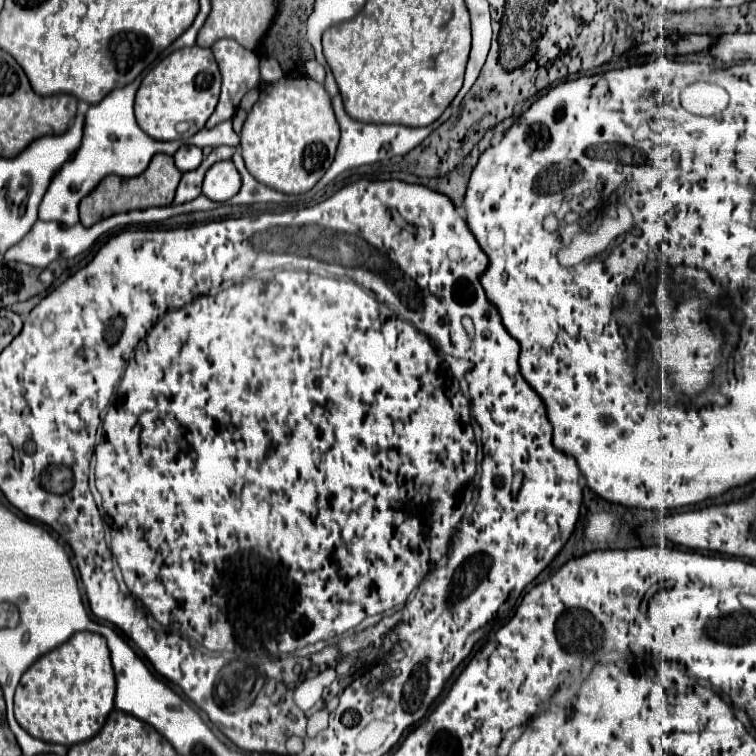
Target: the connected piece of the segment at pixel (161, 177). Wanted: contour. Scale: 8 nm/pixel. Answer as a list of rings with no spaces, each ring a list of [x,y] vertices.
[[[157,153],[149,167],[131,179],[123,179],[123,177],[105,177],[81,203],[79,203],[79,217],[81,217],[81,225],[83,227],[91,227],[97,221],[111,217],[115,213],[125,213],[131,209],[149,209],[149,207],[165,207],[173,203],[175,197],[175,189],[181,181],[181,171],[175,167],[173,157],[165,155],[165,153]]]

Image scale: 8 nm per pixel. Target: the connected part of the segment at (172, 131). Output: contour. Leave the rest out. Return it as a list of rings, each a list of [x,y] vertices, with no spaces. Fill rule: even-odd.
[[[195,45],[173,51],[143,77],[135,97],[137,123],[149,137],[157,141],[187,139],[205,127],[219,101],[219,89],[221,73],[211,49]],[[179,123],[187,123],[187,131],[183,135],[177,131]]]

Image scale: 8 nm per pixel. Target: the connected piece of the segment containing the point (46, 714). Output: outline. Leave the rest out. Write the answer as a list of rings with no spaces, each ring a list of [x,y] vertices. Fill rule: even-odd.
[[[75,633],[67,643],[35,661],[15,693],[15,719],[33,737],[71,747],[101,731],[115,699],[115,673],[105,637]]]

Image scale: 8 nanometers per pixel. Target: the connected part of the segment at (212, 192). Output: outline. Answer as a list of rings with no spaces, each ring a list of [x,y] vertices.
[[[219,161],[215,163],[203,181],[203,195],[211,201],[229,201],[241,189],[241,175],[235,169],[233,161]]]

